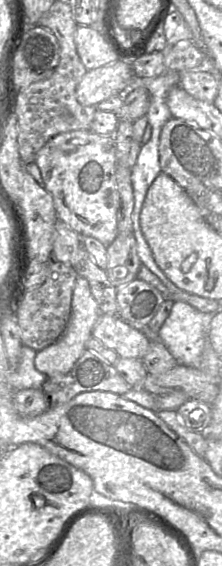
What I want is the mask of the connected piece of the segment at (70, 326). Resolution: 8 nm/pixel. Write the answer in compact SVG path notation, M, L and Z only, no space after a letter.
M78 275L73 289L71 314L67 326L55 343L37 352L35 356L36 369L46 376L69 373L86 350L86 343L92 336L92 329L100 314L101 312L91 293L88 281Z

